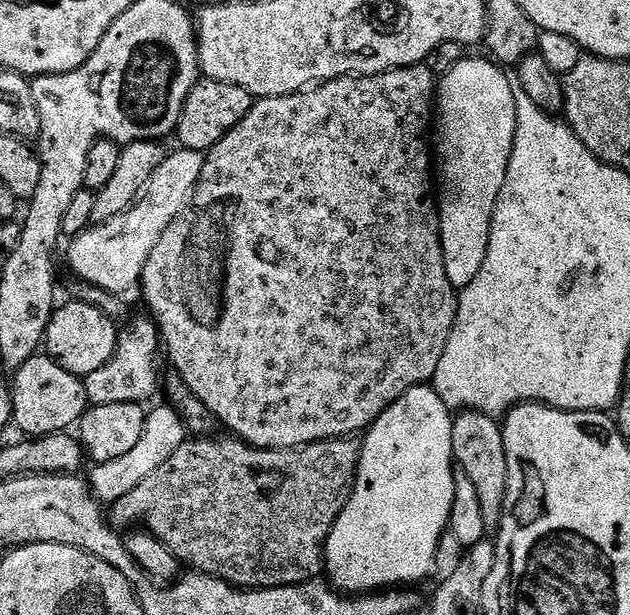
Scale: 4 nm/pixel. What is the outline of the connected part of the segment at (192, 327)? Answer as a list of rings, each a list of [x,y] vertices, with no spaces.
[[[426,63],[412,64],[406,68],[393,68],[390,72],[381,72],[378,76],[344,76],[338,80],[329,80],[326,84],[310,87],[293,96],[266,96],[254,103],[249,111],[205,156],[205,169],[201,175],[201,183],[189,205],[159,238],[155,250],[151,250],[151,258],[147,266],[143,266],[139,292],[145,295],[148,315],[157,323],[163,333],[163,346],[167,356],[173,359],[176,375],[185,377],[185,385],[192,390],[195,398],[207,406],[207,410],[218,421],[221,420],[230,428],[234,437],[240,438],[254,448],[301,448],[304,444],[317,444],[320,440],[340,440],[364,433],[384,414],[407,390],[416,384],[429,384],[435,370],[439,370],[439,358],[447,350],[447,338],[451,338],[451,330],[457,317],[458,289],[451,286],[451,278],[447,278],[447,266],[443,262],[443,246],[441,245],[441,214],[439,200],[435,195],[435,160],[431,155],[431,125],[435,120],[435,97],[439,87],[438,77],[433,75]]]

